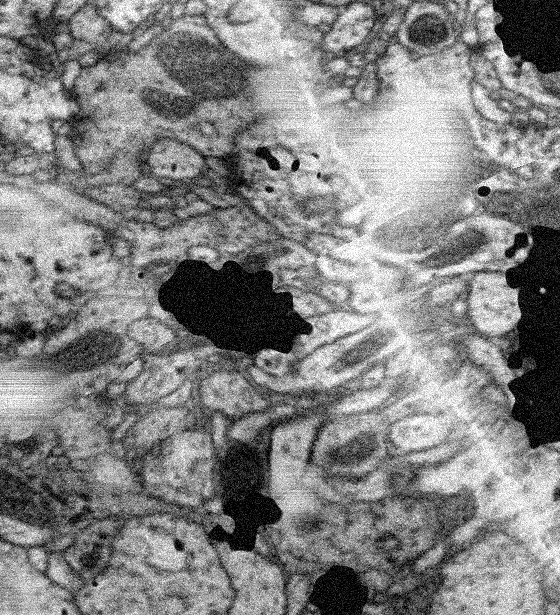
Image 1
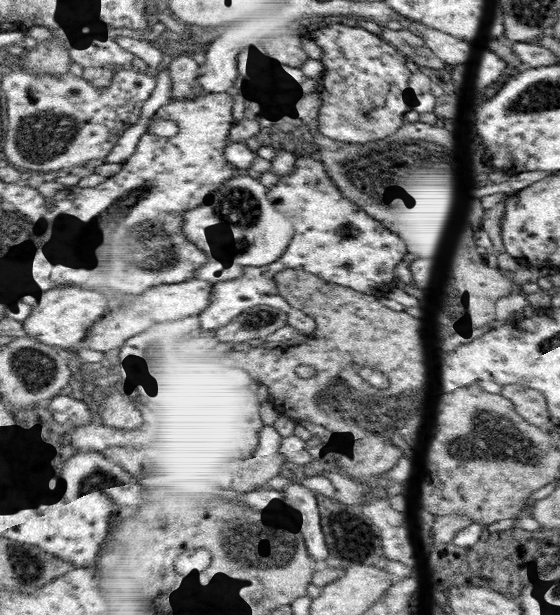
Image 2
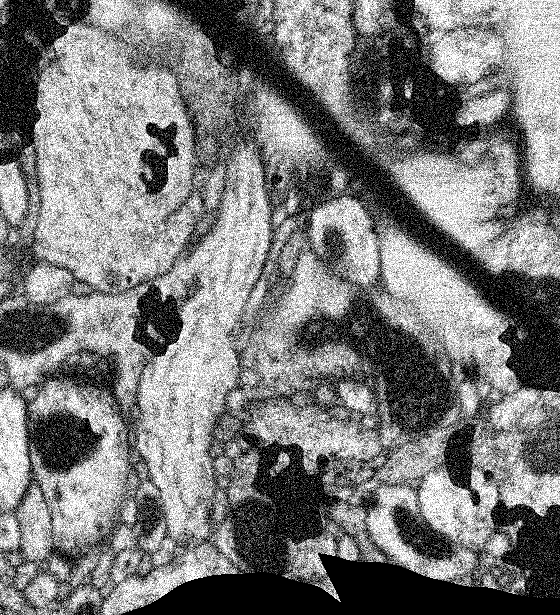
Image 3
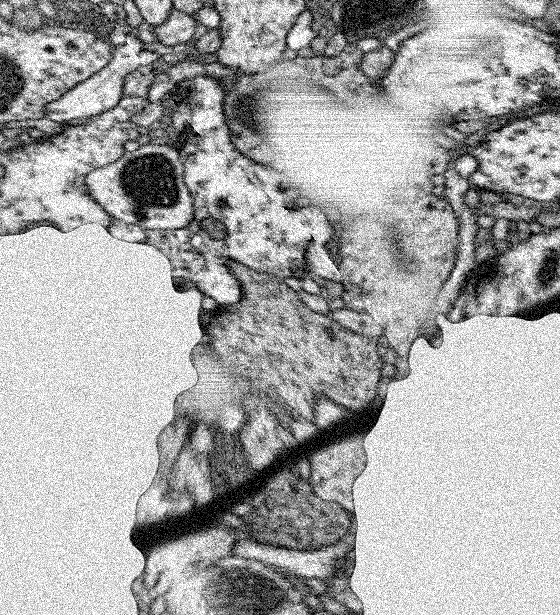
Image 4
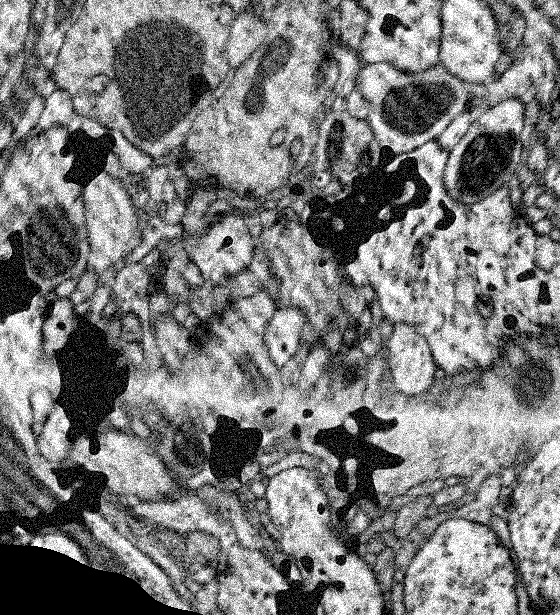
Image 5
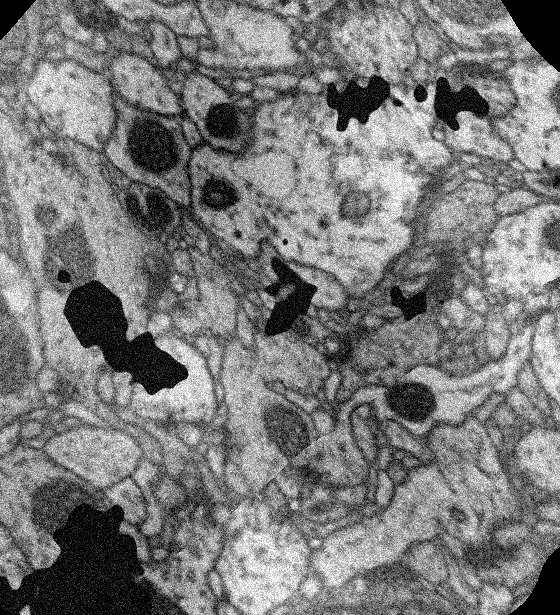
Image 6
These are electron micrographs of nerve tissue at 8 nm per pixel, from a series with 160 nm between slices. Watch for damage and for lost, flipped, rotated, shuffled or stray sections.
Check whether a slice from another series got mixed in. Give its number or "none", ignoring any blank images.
3

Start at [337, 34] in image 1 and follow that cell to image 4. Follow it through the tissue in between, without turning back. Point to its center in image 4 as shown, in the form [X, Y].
[157, 6]

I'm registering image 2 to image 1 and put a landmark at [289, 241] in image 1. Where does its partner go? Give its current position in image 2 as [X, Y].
[320, 321]

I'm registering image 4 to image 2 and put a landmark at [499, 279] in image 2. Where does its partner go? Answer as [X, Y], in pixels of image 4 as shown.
[459, 219]

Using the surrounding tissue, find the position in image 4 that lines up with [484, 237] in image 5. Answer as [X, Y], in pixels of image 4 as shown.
[207, 162]

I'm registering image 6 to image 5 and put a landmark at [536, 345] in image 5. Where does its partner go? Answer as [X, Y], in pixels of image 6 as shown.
[420, 191]

